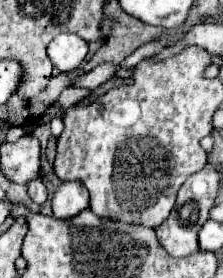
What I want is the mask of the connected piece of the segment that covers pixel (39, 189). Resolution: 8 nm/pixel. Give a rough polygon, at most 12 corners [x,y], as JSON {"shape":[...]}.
{"shape":[[40,178],[28,184],[34,204],[44,204],[48,190]]}

